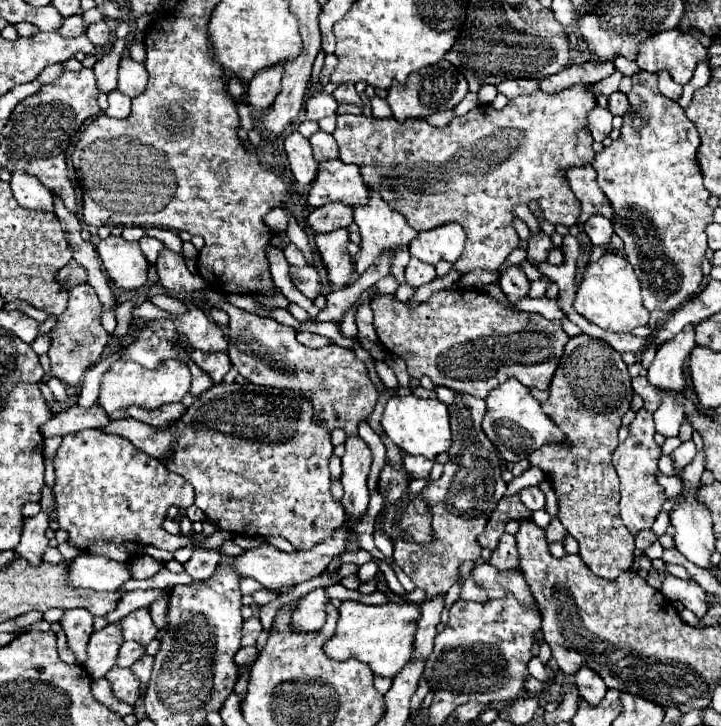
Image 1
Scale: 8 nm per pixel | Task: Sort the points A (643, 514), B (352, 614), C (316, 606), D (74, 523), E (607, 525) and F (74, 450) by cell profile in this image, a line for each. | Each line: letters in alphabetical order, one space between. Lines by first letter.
A
B
C
D F
E

